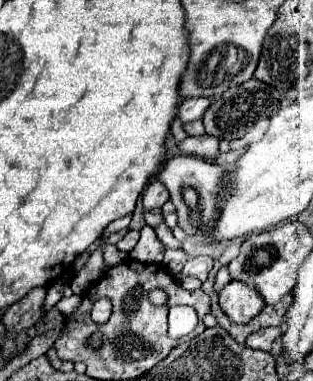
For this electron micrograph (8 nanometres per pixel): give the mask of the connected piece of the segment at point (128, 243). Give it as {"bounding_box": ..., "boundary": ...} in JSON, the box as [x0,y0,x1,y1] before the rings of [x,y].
{"bounding_box":[117,231,139,253],"boundary":[[[129,231],[129,233],[127,233],[127,235],[117,243],[117,249],[129,253],[129,251],[135,247],[137,241],[139,241],[139,231]]]}

